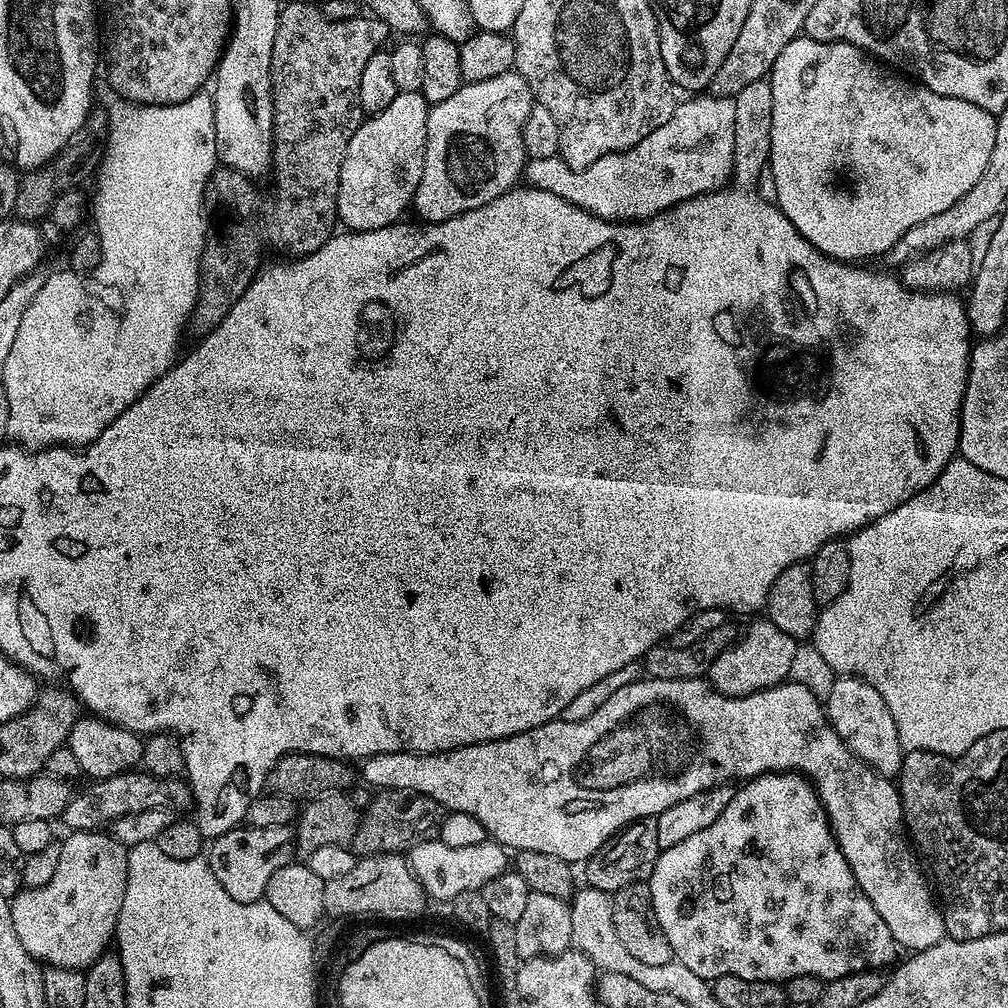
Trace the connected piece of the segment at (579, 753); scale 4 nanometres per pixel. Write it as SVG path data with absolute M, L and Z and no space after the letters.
M643 678L632 685L623 686L620 690L615 691L594 714L590 714L588 718L583 718L581 721L564 721L557 718L546 722L542 726L534 726L534 730L526 730L522 734L514 734L501 740L462 746L449 752L425 752L423 754L387 752L386 754L374 754L363 761L364 780L372 787L372 790L419 792L422 796L430 797L435 804L440 805L441 809L448 812L470 814L474 818L478 818L478 822L482 822L482 826L488 831L489 837L495 840L497 844L503 844L505 849L515 850L516 852L538 850L542 854L554 854L554 858L562 858L569 862L577 862L576 860L587 862L620 829L632 824L635 820L655 818L670 806L674 806L686 798L698 796L701 792L708 792L711 788L719 788L732 782L728 780L736 779L736 782L747 782L753 776L762 776L765 772L795 772L808 777L812 781L812 787L820 796L824 812L828 815L828 824L832 827L832 833L836 836L838 846L842 850L842 854L846 858L846 862L850 866L862 894L866 894L866 898L870 898L870 906L874 906L874 910L878 910L878 915L881 916L882 922L886 922L890 934L894 934L897 945L901 949L908 948L909 953L935 948L938 942L942 942L946 938L944 913L937 897L934 895L933 889L930 887L930 880L925 869L924 872L920 869L921 861L910 843L910 837L904 822L904 807L900 801L899 787L889 777L883 776L882 773L872 769L869 764L862 762L862 758L858 758L844 745L842 738L838 738L838 734L832 729L832 723L828 721L826 708L821 697L819 700L804 684L792 683L775 684L772 688L755 692L749 696L723 696L704 678L699 680Z

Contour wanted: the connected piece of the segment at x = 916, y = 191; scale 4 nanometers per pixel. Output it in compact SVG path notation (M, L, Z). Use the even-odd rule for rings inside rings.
M803 34L790 41L786 46L786 50L782 50L782 54L778 54L778 62L774 62L770 73L770 83L772 93L774 94L774 118L770 122L770 154L768 155L768 168L770 176L772 172L772 188L776 191L774 195L774 203L782 210L782 214L786 214L786 218L790 218L790 222L794 222L794 226L798 230L798 234L802 234L802 238L806 238L806 242L810 242L810 246L817 248L823 256L829 256L835 260L843 260L845 262L868 262L871 256L883 257L892 247L894 242L898 242L898 238L902 238L902 234L906 234L906 230L910 230L914 226L918 226L922 222L926 222L928 218L934 218L950 210L952 206L957 204L964 194L969 193L973 189L974 184L978 182L978 178L982 178L982 174L986 174L986 165L990 162L990 153L994 151L994 134L996 133L996 116L991 112L982 110L982 106L974 106L974 102L962 102L962 98L950 98L946 94L938 94L934 90L930 90L925 84L917 82L915 79L903 80L900 76L895 76L887 67L881 66L869 53L862 48L855 48L853 44L846 44L842 40L834 42L818 42L814 38Z

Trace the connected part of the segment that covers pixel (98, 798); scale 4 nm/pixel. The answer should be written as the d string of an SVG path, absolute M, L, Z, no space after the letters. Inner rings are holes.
M129 770L121 772L119 776L112 776L109 780L88 782L84 789L73 791L70 802L66 806L62 823L73 828L76 834L91 834L105 826L111 825L113 820L126 814L138 814L143 808L165 808L167 812L179 814L188 807L193 807L192 788L187 779L172 778L161 782L155 776L149 776L144 770Z

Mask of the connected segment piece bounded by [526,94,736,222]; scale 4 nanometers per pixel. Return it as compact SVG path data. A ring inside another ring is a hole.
M696 94L693 100L681 99L674 114L658 130L646 134L642 142L621 152L611 152L598 162L590 162L588 168L572 168L561 156L529 159L526 164L526 180L531 187L541 188L574 206L586 209L603 220L631 222L649 220L667 208L686 202L705 192L715 192L732 180L732 163L736 157L736 131L734 110L736 101L731 96Z

